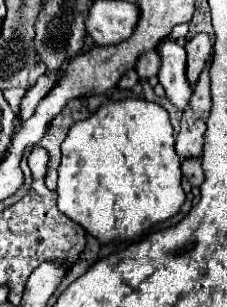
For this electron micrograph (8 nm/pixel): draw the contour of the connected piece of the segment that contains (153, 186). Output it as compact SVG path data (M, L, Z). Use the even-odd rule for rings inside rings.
M122 99L102 103L88 119L70 127L62 143L62 163L58 169L58 209L80 223L100 243L130 241L134 233L144 233L162 217L172 217L184 203L180 187L180 157L175 151L174 129L164 107L144 99Z

